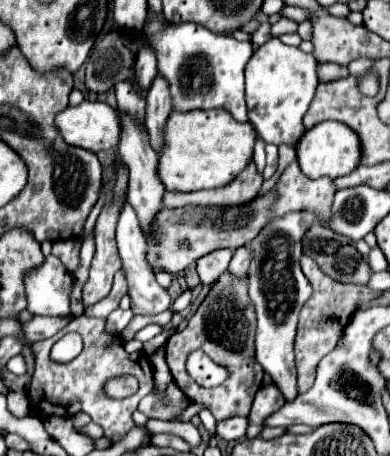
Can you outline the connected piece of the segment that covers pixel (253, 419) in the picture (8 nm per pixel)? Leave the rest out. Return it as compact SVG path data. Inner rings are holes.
M274 383L268 385L268 387L262 387L256 393L252 411L248 415L248 433L246 433L246 439L256 439L262 433L262 429L264 429L266 417L270 417L274 411L278 411L284 403L286 401L284 401L282 393L276 389Z

